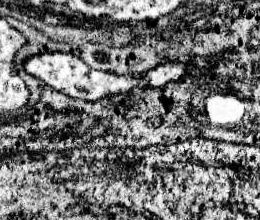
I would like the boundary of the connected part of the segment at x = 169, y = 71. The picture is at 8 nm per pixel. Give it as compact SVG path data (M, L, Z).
M44 53L44 55L34 55L26 61L24 69L38 77L40 81L44 81L48 87L68 95L68 97L76 97L76 99L84 99L84 101L98 101L104 97L112 97L118 93L130 93L134 89L148 89L148 87L164 87L168 81L180 81L184 75L190 75L192 71L210 71L214 69L220 61L224 61L224 55L210 55L208 61L194 57L190 63L182 63L182 61L164 61L160 65L156 65L154 69L142 73L142 75L116 75L116 73L108 73L108 71L96 71L90 69L82 59L78 59L72 53Z

